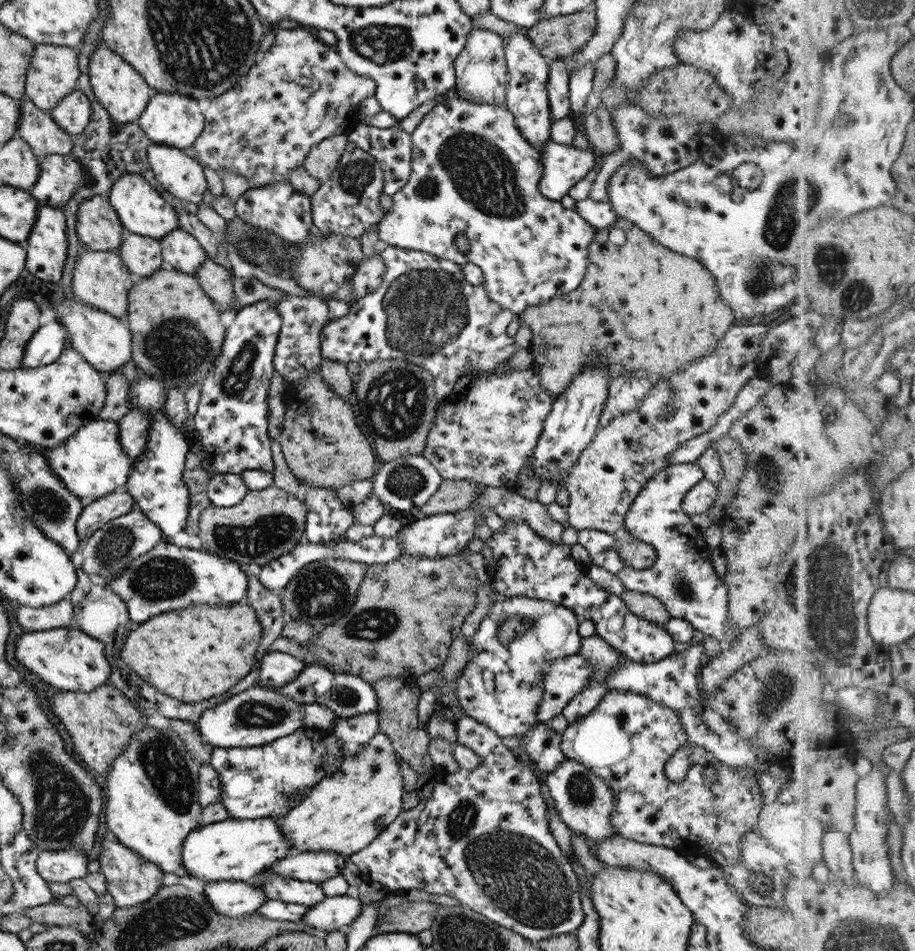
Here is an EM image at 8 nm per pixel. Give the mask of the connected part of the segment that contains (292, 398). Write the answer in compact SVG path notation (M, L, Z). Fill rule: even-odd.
M312 372L303 381L296 381L293 387L288 385L284 394L286 411L277 438L283 459L291 475L305 485L337 490L351 481L370 479L374 475L378 461L372 452L369 439L358 429L349 403L341 400L324 383L319 372Z

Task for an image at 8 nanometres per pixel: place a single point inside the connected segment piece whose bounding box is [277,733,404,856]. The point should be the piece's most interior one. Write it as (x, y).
(343, 812)

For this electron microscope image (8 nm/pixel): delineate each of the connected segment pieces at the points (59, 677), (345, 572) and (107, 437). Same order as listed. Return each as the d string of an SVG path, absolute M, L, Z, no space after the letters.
M63 627L24 631L14 642L15 660L49 687L61 691L91 692L109 676L109 664L101 650L103 644L77 628Z
M321 559L300 568L279 593L283 616L321 628L343 616L355 601L367 565L347 559Z
M97 419L80 426L68 436L59 448L52 451L38 448L49 471L65 485L65 489L75 497L100 499L115 490L122 489L129 471L133 468L133 460L121 451L118 441L118 424L112 420Z

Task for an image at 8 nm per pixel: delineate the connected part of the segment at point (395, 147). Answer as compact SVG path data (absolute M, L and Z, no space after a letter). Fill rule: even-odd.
M359 122L346 137L378 162L382 170L383 193L392 197L398 190L401 190L410 175L410 135L403 132L398 124L390 128L377 128Z

